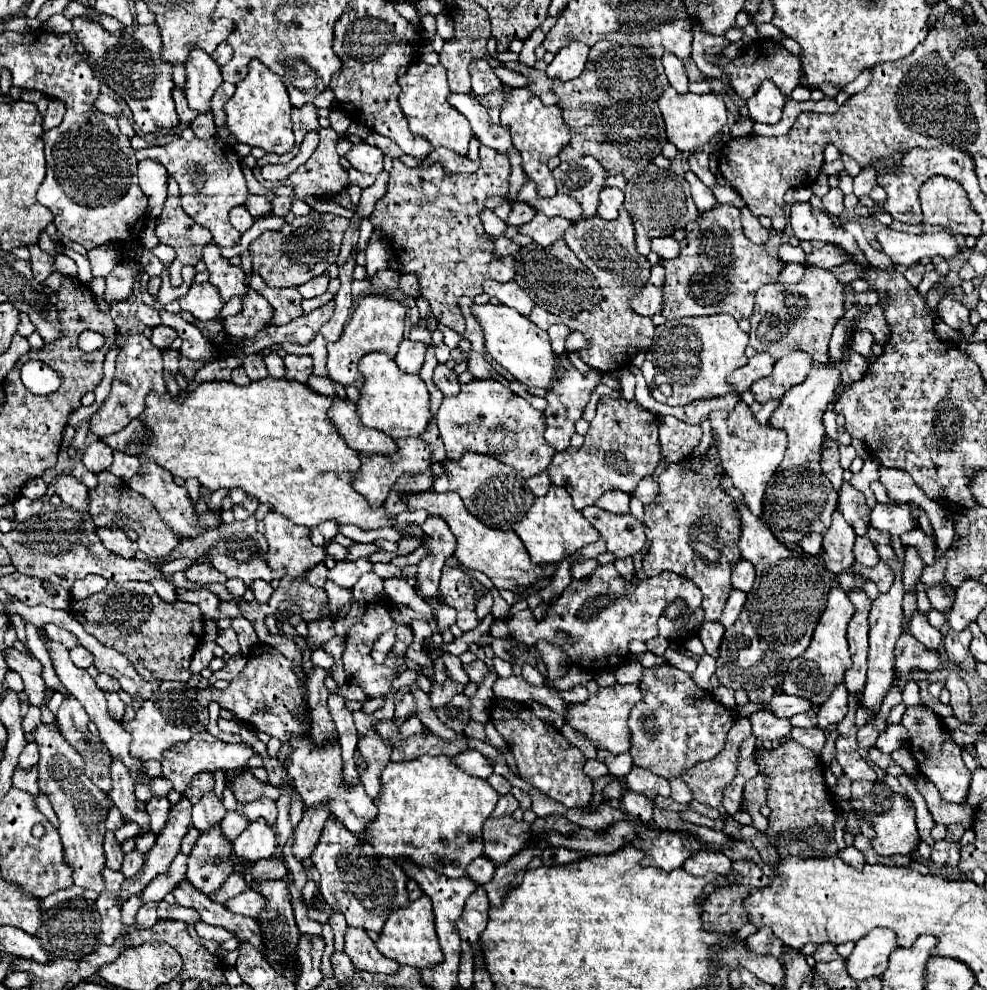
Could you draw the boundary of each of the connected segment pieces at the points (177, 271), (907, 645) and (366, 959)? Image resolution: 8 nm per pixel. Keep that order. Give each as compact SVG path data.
M169 176L169 182L167 182L167 200L165 200L165 206L163 206L161 216L157 218L155 232L157 232L157 236L159 236L159 240L161 240L161 244L167 244L167 246L171 246L171 248L177 252L177 258L175 258L175 262L173 262L171 268L169 268L171 282L173 282L175 286L181 284L181 268L183 268L185 264L193 264L193 266L195 266L195 264L201 260L203 248L205 248L209 242L213 242L209 230L203 230L203 228L201 228L197 222L193 222L193 218L189 218L189 216L185 214L185 210L181 208L179 186L177 186L177 182L175 182L171 176Z
M909 632L901 634L895 646L895 674L903 680L911 674L913 668L925 670L929 674L939 672L939 654L933 650L927 650L921 642L917 642Z
M347 928L345 934L345 954L353 960L357 970L373 974L397 974L399 964L385 958L363 928Z

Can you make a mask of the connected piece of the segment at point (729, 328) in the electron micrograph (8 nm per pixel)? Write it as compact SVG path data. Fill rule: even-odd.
M731 314L667 320L663 326L655 328L651 346L653 352L649 352L649 356L653 356L653 366L657 370L655 380L651 384L653 398L669 406L683 406L693 400L727 394L731 388L727 386L725 378L733 370L745 366L747 344L747 334L739 328L737 320ZM661 384L669 384L673 388L673 394L663 396L659 390Z

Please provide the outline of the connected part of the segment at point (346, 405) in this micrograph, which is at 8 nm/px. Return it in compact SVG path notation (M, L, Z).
M333 396L333 406L329 408L329 420L335 424L345 444L357 452L369 452L369 454L395 452L397 446L393 438L389 438L387 434L381 434L381 430L363 426L355 408L357 408L355 402Z

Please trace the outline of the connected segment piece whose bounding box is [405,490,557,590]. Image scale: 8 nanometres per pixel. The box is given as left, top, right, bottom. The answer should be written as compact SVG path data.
M417 492L417 494L405 494L405 500L407 500L407 510L413 512L413 510L427 510L429 516L441 516L449 530L455 534L457 538L457 546L455 546L455 552L453 556L465 566L465 568L471 568L471 570L479 570L483 572L485 576L489 576L493 580L493 584L497 588L507 588L507 590L515 590L517 586L531 586L535 584L539 578L545 578L545 576L553 576L553 572L557 570L555 564L547 564L547 566L537 566L537 564L531 564L529 560L529 554L521 542L521 538L517 538L515 532L505 532L505 530L495 530L495 528L489 528L485 524L481 524L473 514L467 512L467 508L463 506L463 500L461 496L453 494L453 492Z

